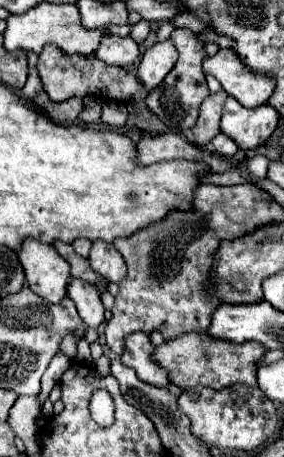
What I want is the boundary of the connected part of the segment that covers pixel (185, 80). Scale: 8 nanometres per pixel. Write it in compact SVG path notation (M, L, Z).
M175 29L175 33L171 35L171 41L179 51L179 59L177 59L175 67L169 71L169 75L165 77L165 81L161 83L161 87L159 89L155 87L145 97L145 103L165 125L179 129L181 133L187 133L189 129L195 127L197 117L199 117L199 107L201 107L203 99L209 95L205 73L201 67L207 53L205 53L205 43L201 43L197 39L197 33L193 33L191 29Z

